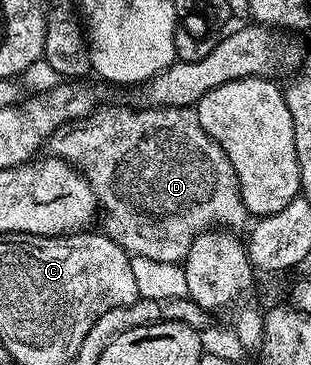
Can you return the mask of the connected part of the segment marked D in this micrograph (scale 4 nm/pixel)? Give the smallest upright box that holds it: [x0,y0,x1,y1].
[48,104,248,263]

